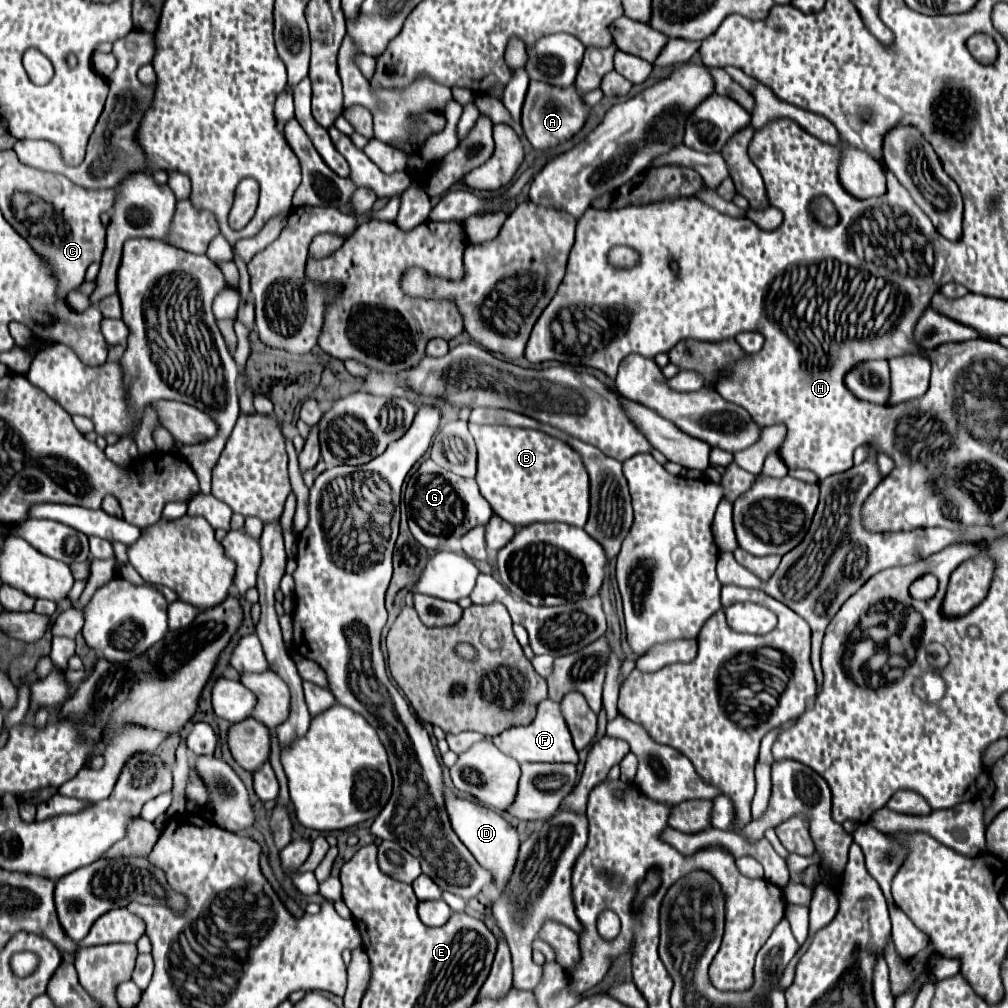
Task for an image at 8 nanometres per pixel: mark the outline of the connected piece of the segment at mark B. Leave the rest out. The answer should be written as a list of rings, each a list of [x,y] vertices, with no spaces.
[[[471,423],[477,425],[470,425],[470,433],[476,441],[476,449],[478,449],[478,471],[476,471],[476,483],[480,487],[480,493],[482,497],[490,503],[492,511],[506,519],[508,523],[512,523],[514,527],[524,527],[524,525],[530,525],[530,523],[536,523],[536,521],[562,521],[562,523],[568,523],[568,525],[576,525],[576,527],[584,527],[586,519],[588,519],[588,473],[584,469],[584,463],[580,459],[580,455],[576,451],[572,451],[572,447],[568,447],[564,441],[556,439],[556,437],[550,437],[542,431],[534,431],[534,429],[518,429],[518,427],[504,427],[504,425],[480,425],[479,423]]]

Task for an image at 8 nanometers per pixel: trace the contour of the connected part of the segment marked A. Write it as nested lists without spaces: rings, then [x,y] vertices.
[[[530,81],[526,101],[522,107],[522,127],[524,127],[526,139],[532,143],[536,151],[546,151],[568,141],[572,135],[576,135],[582,129],[582,125],[586,123],[586,117],[588,117],[588,107],[582,103],[582,97],[576,91],[576,87],[560,89],[548,83]]]

